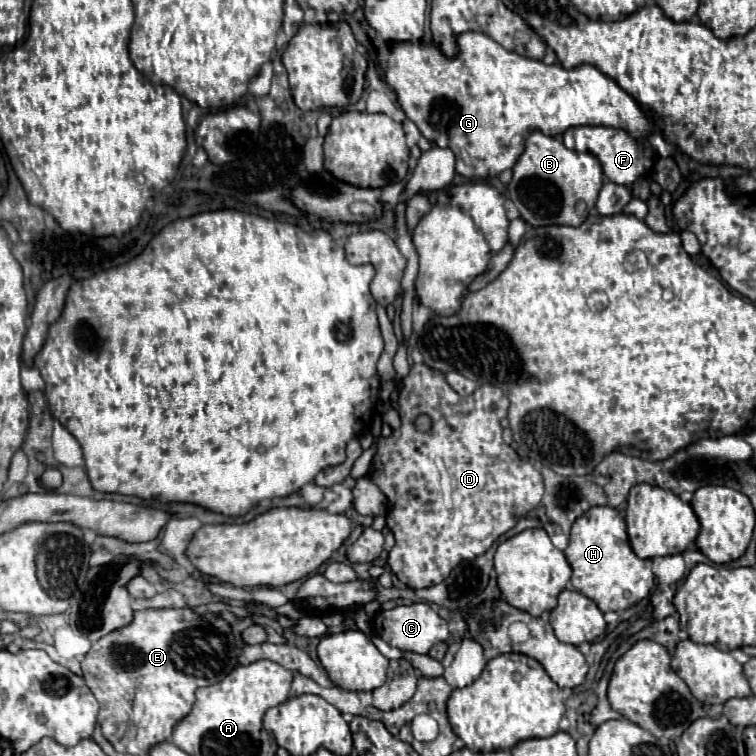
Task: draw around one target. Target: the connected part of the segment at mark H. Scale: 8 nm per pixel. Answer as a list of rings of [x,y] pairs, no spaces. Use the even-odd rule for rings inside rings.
[[[593,506],[589,512],[585,512],[585,516],[575,520],[565,556],[573,570],[573,588],[591,598],[601,612],[627,610],[643,600],[655,584],[651,560],[643,560],[631,550],[625,518],[611,506]]]

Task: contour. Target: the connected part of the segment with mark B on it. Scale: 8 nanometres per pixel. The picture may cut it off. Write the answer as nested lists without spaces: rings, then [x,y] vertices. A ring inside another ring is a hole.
[[[531,132],[525,142],[525,152],[519,156],[513,168],[509,196],[519,208],[521,218],[531,226],[579,226],[589,216],[589,210],[595,206],[603,180],[605,178],[601,164],[593,154],[569,150],[559,138],[545,136],[541,132]],[[577,202],[585,204],[583,216],[579,214]]]

